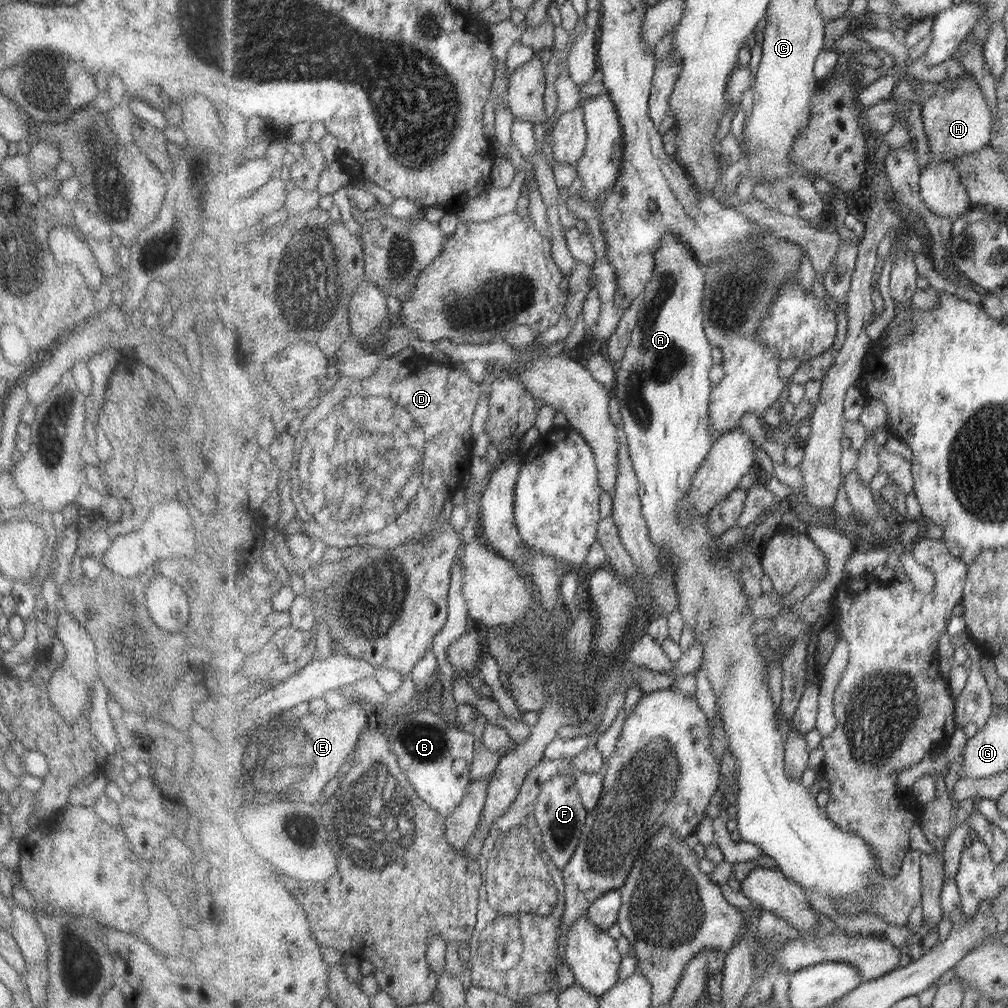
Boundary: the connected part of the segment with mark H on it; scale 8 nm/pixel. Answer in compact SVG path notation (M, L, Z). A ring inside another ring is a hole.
M972 76L961 77L961 81L956 82L955 86L948 81L940 82L936 91L921 103L932 159L922 170L920 193L926 205L937 215L959 220L974 206L954 160L958 156L973 154L991 145L994 114L981 85Z

